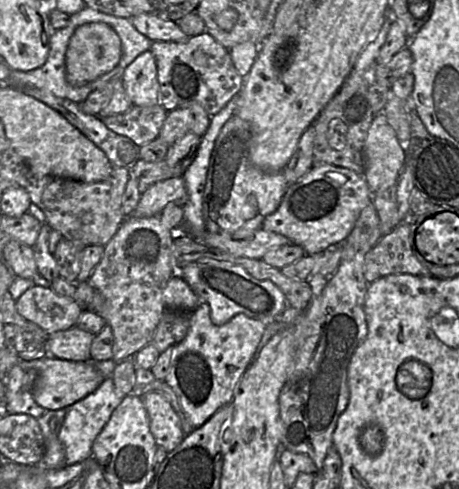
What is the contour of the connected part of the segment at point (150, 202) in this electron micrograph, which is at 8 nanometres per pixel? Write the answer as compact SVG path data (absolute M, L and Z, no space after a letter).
M175 176L152 184L144 193L133 213L139 218L159 216L168 203L184 206L188 193L183 176Z

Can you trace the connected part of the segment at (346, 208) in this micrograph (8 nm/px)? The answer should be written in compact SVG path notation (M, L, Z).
M331 164L314 165L298 182L288 186L277 210L264 219L262 229L287 237L307 254L320 253L342 244L351 233L361 211L373 201L373 195L363 175Z

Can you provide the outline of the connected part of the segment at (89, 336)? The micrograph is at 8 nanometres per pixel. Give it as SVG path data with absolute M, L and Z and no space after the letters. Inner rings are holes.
M74 326L49 336L47 347L50 356L74 362L91 360L90 347L94 334Z

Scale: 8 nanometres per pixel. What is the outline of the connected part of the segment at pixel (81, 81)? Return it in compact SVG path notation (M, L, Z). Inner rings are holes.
M92 22L77 27L65 53L65 78L74 87L83 86L112 71L119 63L121 40L107 24Z

